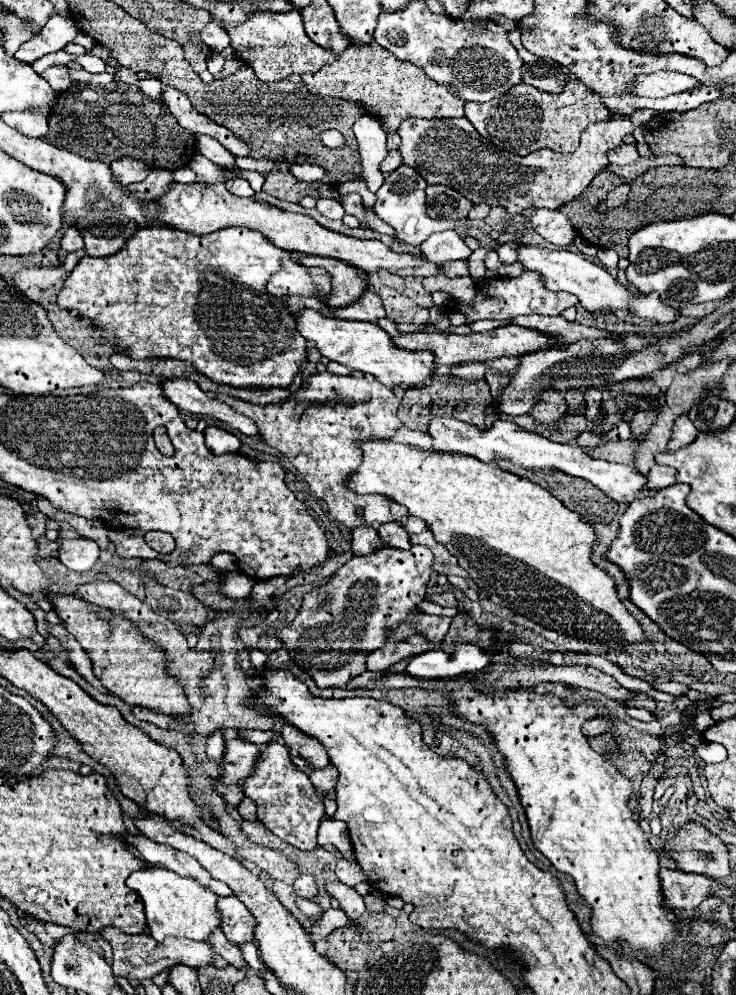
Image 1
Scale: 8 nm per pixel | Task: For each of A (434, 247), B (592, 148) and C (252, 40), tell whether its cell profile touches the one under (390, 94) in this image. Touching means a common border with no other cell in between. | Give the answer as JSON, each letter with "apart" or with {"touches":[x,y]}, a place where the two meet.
{"A":"apart","B":{"touches":[428,118]},"C":{"touches":[321,68]}}

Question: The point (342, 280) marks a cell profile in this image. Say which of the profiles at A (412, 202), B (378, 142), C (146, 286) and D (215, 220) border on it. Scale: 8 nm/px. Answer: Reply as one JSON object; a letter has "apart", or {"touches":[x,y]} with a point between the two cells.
{"A":"apart","B":"apart","C":{"touches":[319,267]},"D":{"touches":[332,257]}}

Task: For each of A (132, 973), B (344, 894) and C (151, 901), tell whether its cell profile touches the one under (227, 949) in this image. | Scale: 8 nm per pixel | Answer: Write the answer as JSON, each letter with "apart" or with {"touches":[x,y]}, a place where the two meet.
{"A":{"touches":[210,945]},"B":"apart","C":{"touches":[211,933]}}

